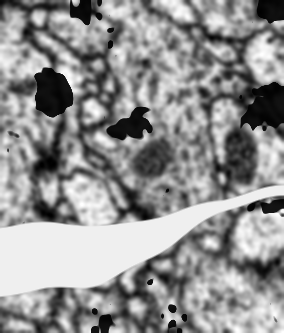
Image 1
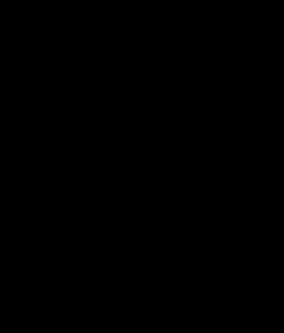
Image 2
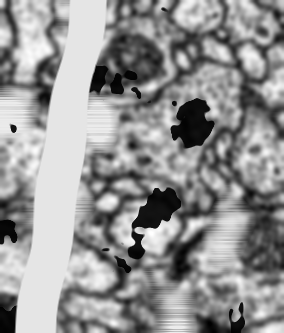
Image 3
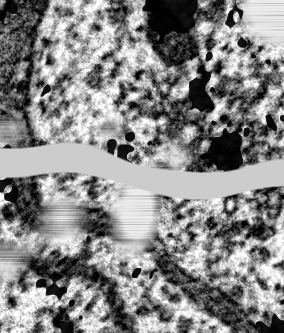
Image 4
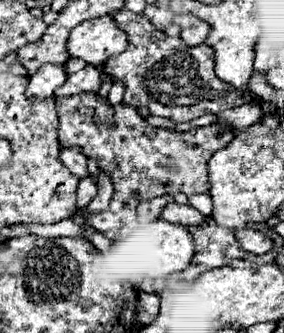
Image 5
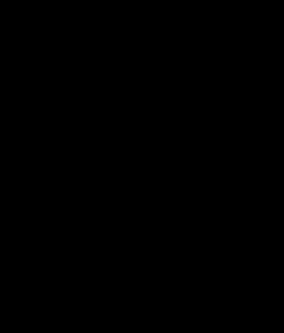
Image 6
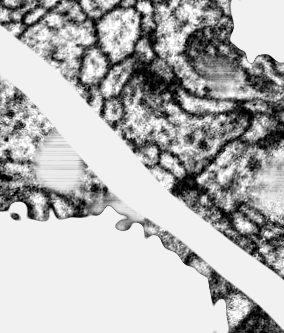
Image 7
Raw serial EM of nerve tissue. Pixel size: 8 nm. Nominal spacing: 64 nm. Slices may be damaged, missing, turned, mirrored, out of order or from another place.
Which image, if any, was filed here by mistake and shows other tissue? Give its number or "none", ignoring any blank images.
4

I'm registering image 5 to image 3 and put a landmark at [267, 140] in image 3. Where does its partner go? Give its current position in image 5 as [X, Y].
[28, 170]

